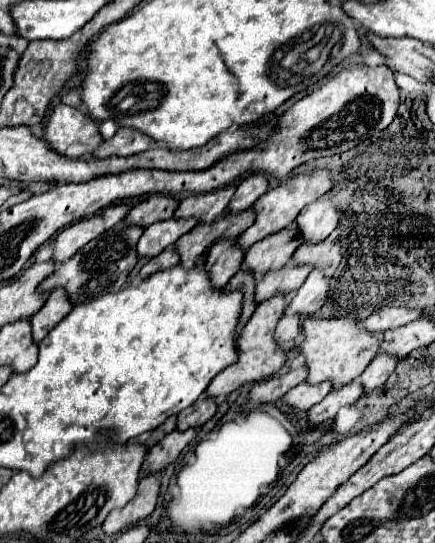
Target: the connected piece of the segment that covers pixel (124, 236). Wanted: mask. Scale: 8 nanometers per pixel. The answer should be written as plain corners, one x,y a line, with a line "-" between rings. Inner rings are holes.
124,222
116,224
112,230
108,230
100,238
94,238
92,242
88,242
82,250
78,250
72,258
68,258
68,262
62,262
56,268
56,272
52,272
38,286
38,290
40,292
52,292
56,288
62,288
66,292
68,300
72,302
72,306
92,302
92,300
108,294
108,292
120,290
124,286
130,270
138,262
136,242
138,242
140,236
142,236
142,228
126,226

